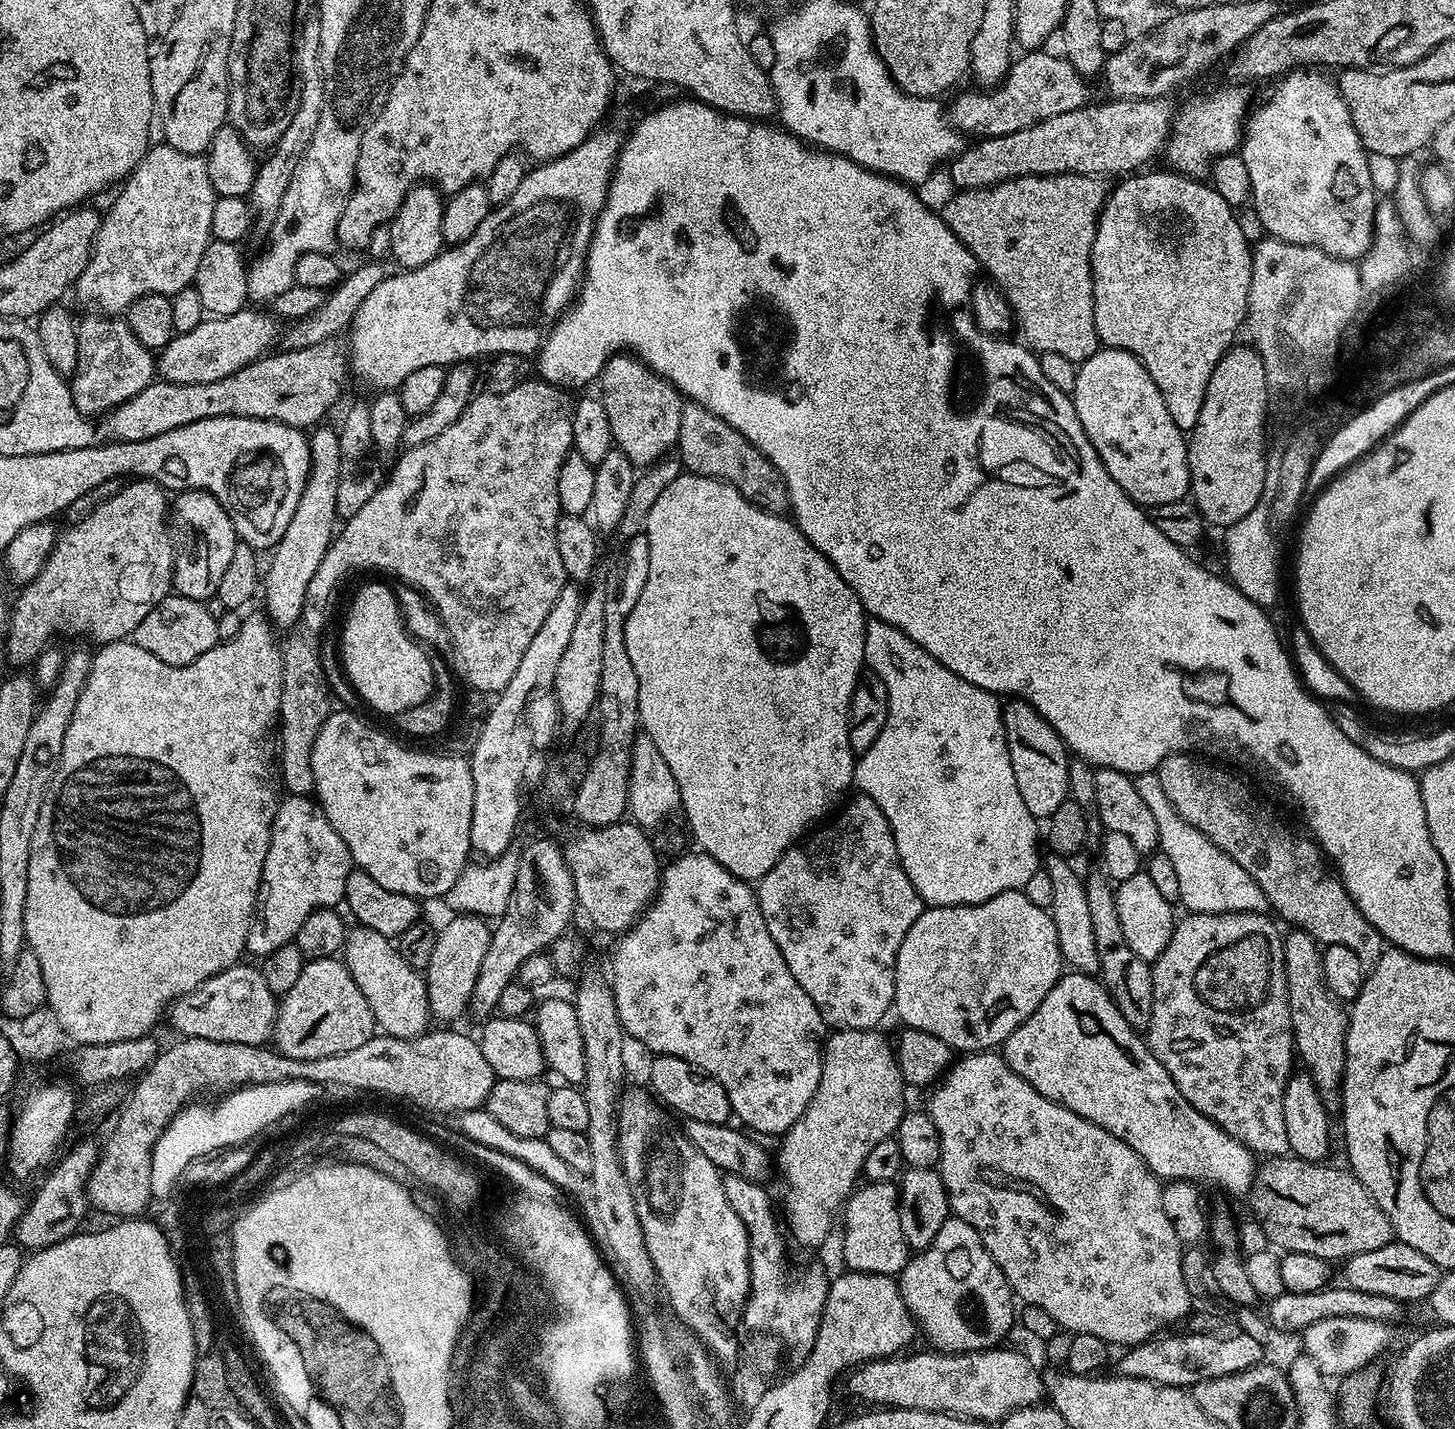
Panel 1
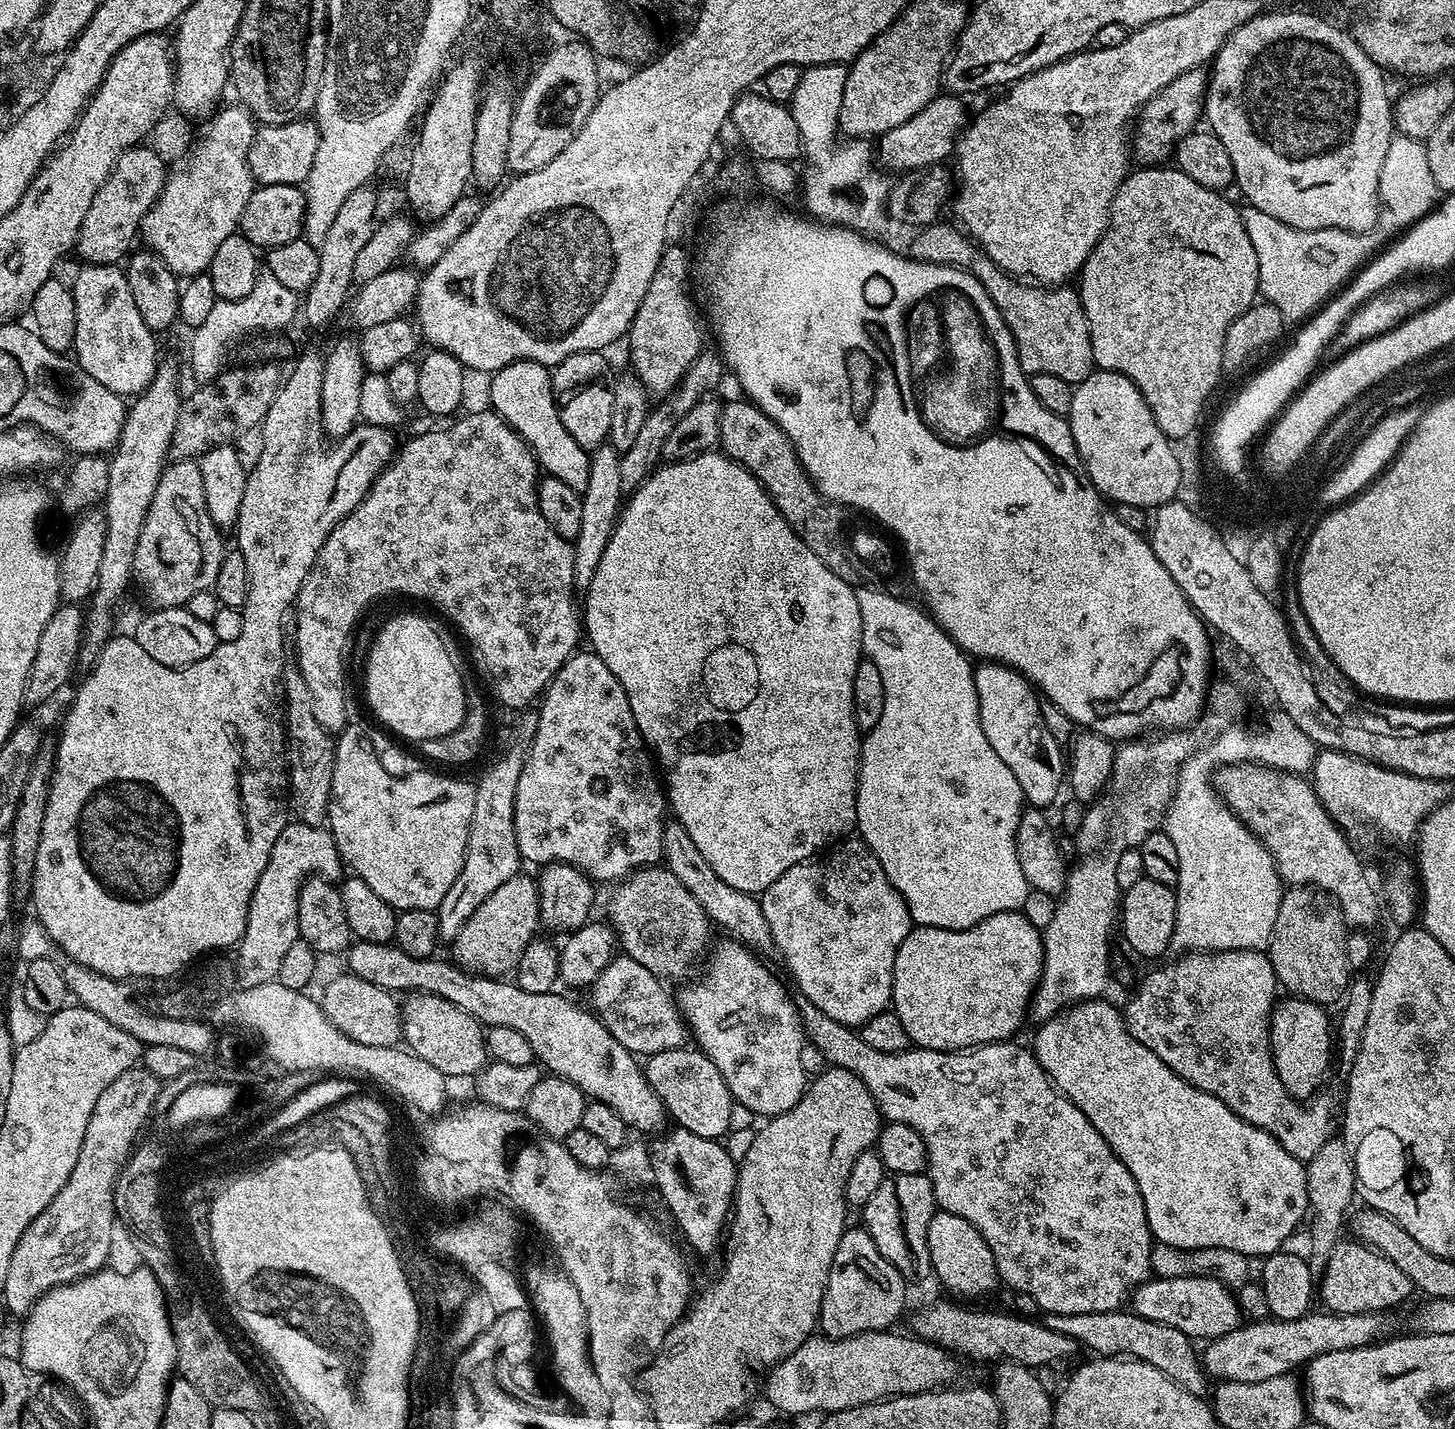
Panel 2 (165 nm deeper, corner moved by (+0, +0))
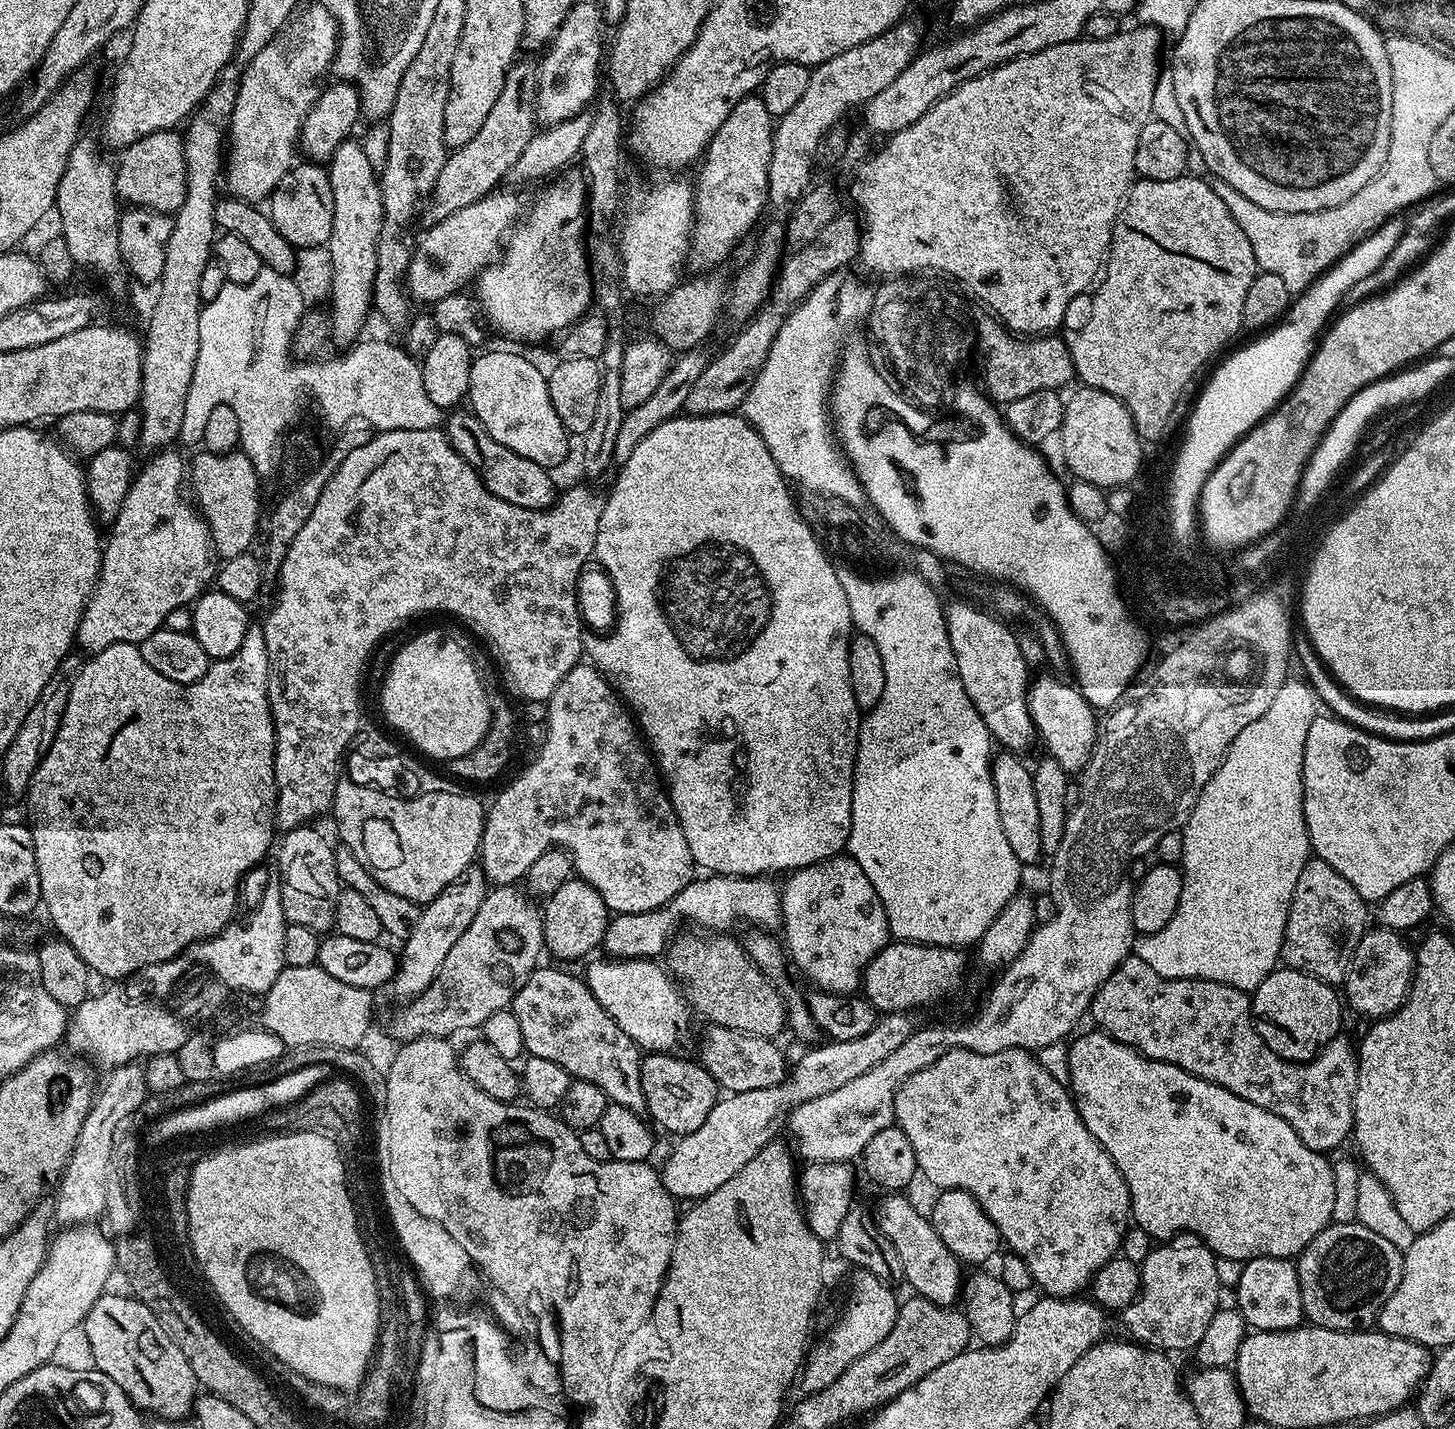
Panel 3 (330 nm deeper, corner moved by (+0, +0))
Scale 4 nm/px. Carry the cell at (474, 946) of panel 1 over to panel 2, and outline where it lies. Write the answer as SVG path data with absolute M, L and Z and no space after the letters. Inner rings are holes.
M518 874L502 882L474 914L458 930L458 934L450 942L451 959L461 969L472 974L504 978L515 969L518 958L522 958L522 950L537 935L536 928L540 923L540 886L535 879L525 874ZM508 972L508 973L507 973Z

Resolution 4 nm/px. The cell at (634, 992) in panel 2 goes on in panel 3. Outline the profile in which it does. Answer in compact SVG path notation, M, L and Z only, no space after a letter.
M717 1024L707 1025L700 1048L700 1063L715 1078L717 1085L727 1093L745 1093L746 1090L772 1088L785 1079L788 1061L773 1039L747 1035Z

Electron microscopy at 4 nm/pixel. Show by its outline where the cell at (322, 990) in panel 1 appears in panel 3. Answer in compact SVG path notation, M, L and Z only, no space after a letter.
M516 884L493 887L482 906L478 906L474 922L466 926L466 934L446 954L446 962L442 962L442 970L438 970L431 986L411 997L405 1003L408 1005L389 1022L389 1034L396 1042L407 1042L419 1036L452 1038L463 1028L479 1029L490 1014L498 1014L498 1010L511 1005L518 990L526 986L530 974L541 963L540 952L542 956L544 951L541 905Z

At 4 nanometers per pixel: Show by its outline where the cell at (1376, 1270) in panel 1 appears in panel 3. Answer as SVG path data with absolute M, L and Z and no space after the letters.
M1357 1222L1329 1224L1304 1247L1296 1264L1304 1320L1339 1332L1371 1329L1390 1294L1398 1290L1403 1265L1404 1252L1366 1226Z

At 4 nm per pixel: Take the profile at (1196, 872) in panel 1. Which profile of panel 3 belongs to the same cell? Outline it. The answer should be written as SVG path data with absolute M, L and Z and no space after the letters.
M1299 679L1284 680L1266 714L1250 722L1250 726L1234 738L1224 761L1210 782L1206 782L1190 818L1184 823L1179 862L1184 885L1182 898L1178 898L1178 910L1174 910L1174 918L1170 918L1162 930L1149 936L1137 935L1134 940L1134 955L1162 978L1209 980L1251 994L1262 978L1278 967L1294 886L1298 886L1298 874L1302 874L1302 866L1310 859L1302 762L1310 722L1318 715L1318 697L1307 679Z

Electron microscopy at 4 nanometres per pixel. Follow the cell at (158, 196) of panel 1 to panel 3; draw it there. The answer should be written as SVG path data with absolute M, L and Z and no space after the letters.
M312 2L309 8L303 8L293 15L265 48L258 50L254 59L247 61L246 67L241 71L236 105L226 128L227 135L228 132L232 135L232 149L229 152L227 149L226 152L226 180L228 176L228 188L232 191L229 193L235 199L245 202L263 201L272 195L278 182L297 163L300 125L308 111L320 99L320 79L329 75L332 59L336 57L338 29L330 10L323 8L319 2Z

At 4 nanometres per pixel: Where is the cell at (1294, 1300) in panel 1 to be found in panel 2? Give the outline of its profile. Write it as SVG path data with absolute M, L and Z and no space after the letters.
M1205 1276L1149 1278L1132 1292L1130 1308L1142 1318L1174 1326L1174 1330L1182 1330L1182 1334L1191 1336L1196 1342L1217 1340L1219 1336L1225 1336L1230 1334L1230 1330L1239 1328L1242 1323L1240 1303L1236 1301L1233 1289Z

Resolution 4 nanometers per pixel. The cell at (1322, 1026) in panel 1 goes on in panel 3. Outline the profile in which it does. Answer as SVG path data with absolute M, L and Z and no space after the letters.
M1319 858L1308 859L1306 866L1302 866L1302 874L1298 874L1298 886L1294 886L1286 918L1280 951L1283 963L1327 984L1343 985L1354 950L1370 924L1368 908L1358 890L1354 890L1334 866Z

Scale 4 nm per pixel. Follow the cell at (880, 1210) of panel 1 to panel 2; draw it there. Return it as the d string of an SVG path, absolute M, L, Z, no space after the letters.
M862 1226L849 1227L838 1242L838 1250L834 1250L834 1262L830 1266L830 1274L826 1282L826 1290L820 1307L818 1328L829 1340L841 1340L847 1336L857 1336L863 1332L882 1332L893 1327L892 1324L904 1312L904 1287L906 1281L903 1274L895 1268L874 1246L874 1238Z

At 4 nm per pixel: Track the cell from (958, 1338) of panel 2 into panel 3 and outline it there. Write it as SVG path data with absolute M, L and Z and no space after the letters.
M1181 1234L1175 1237L1174 1242L1164 1242L1159 1246L1153 1247L1152 1253L1144 1259L1144 1263L1139 1265L1140 1269L1140 1292L1136 1295L1136 1300L1130 1306L1126 1306L1119 1313L1118 1319L1124 1323L1124 1328L1129 1332L1131 1339L1141 1346L1157 1349L1165 1354L1173 1354L1172 1352L1184 1352L1195 1349L1198 1342L1202 1342L1202 1333L1206 1331L1206 1326L1210 1326L1210 1318L1214 1318L1217 1308L1221 1307L1220 1300L1220 1272L1216 1269L1218 1257L1211 1248L1206 1247L1197 1241L1195 1236Z

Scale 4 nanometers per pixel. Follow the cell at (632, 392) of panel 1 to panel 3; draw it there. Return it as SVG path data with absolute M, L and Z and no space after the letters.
M758 94L742 98L734 110L730 110L726 122L718 126L718 134L708 143L704 150L700 173L694 179L694 195L696 197L696 222L692 226L692 246L690 264L696 270L712 270L732 252L732 247L755 226L768 203L768 167L772 161L772 133L774 117L768 113L764 99Z

